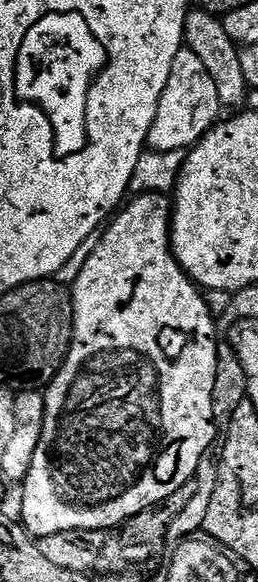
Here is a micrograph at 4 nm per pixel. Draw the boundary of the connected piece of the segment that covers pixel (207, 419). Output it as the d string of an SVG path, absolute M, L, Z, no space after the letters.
M139 193L134 198L131 204L128 202L120 206L114 218L106 224L105 230L98 236L99 244L88 250L87 260L80 267L79 276L74 279L69 291L73 316L69 346L66 348L62 363L59 364L59 372L45 388L43 397L45 417L41 439L37 441L37 453L33 453L29 473L21 484L23 490L21 526L36 540L69 529L93 529L107 533L110 532L110 527L118 528L134 520L135 516L140 515L145 509L164 503L173 493L184 490L188 486L186 483L190 484L196 478L195 470L215 439L217 416L213 409L213 385L221 354L221 348L215 344L215 319L211 316L206 301L203 300L204 292L191 282L191 278L183 272L171 252L171 223L168 204L163 204L164 196L159 193Z

